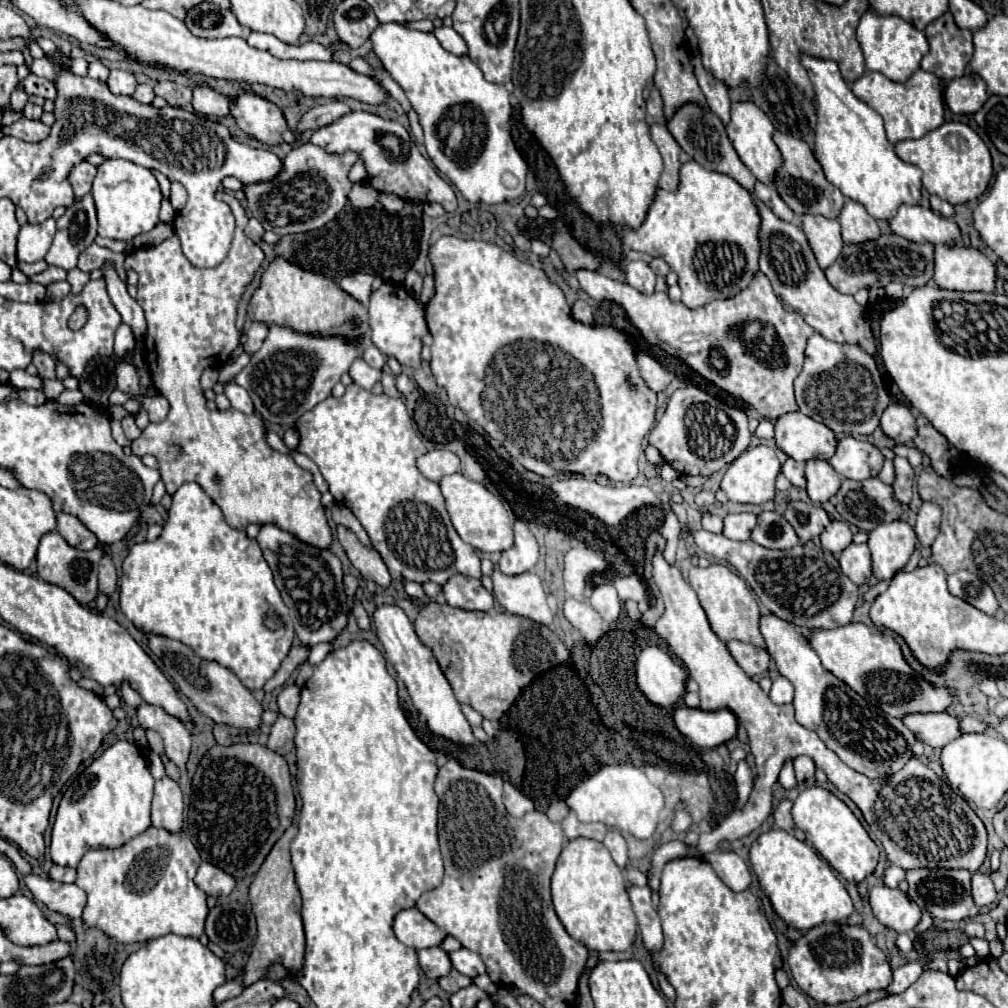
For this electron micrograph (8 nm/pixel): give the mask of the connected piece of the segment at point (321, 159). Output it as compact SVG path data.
M298 143L286 155L284 171L274 181L246 185L248 209L266 231L272 231L280 237L288 233L306 233L320 229L346 205L348 191L352 187L352 183L348 181L348 171L354 161L354 153L328 155L324 149L312 143Z

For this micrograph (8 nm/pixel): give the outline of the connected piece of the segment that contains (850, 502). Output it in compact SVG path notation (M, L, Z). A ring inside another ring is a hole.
M878 477L874 479L866 479L866 481L854 481L854 479L844 479L840 491L832 497L832 503L836 507L836 511L840 513L842 521L858 527L860 531L870 533L874 527L882 525L882 523L890 523L896 521L902 515L902 505L900 501L894 497L892 485L882 483Z

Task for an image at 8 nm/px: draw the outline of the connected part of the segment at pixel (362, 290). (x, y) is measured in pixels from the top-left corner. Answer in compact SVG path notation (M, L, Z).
M354 273L354 275L348 275L344 279L340 279L338 287L342 291L346 291L350 297L354 297L356 301L360 301L362 305L368 305L368 299L370 299L370 287L372 287L372 281L374 277L372 275L366 275L366 273Z

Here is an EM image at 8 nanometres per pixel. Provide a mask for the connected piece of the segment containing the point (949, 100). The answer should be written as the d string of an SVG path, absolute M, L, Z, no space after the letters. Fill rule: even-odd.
M962 75L952 79L944 93L946 105L956 115L974 115L988 99L986 83L978 75Z

